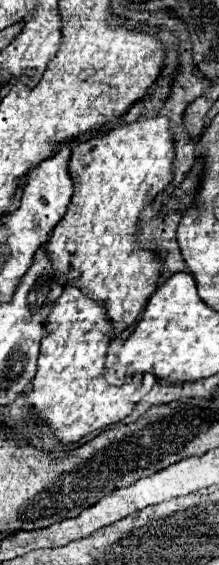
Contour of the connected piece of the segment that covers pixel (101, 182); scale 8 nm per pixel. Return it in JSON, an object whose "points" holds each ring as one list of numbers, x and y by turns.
{"points":[[162,114,118,126,104,134,72,144,72,158,68,164,68,172,74,182,74,196,70,200,66,214,52,230,52,236,48,240,48,252,52,256,52,264,56,264,56,276,60,276,60,284,74,282,78,288,84,288,82,292,86,296,94,300,100,298,106,304,108,316,116,324,116,336,126,326,138,320,142,308,148,302,148,296,156,290,156,284,160,280,162,258,156,250,140,248,138,216,172,182,174,158,176,152,174,152,174,134,170,118]]}

